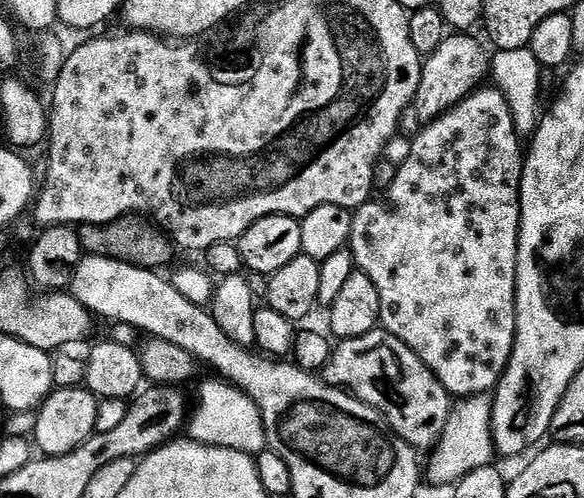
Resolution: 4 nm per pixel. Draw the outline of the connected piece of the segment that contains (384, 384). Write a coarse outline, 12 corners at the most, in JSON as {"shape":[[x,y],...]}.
{"shape":[[385,329],[341,340],[320,372],[433,449],[452,396]]}

